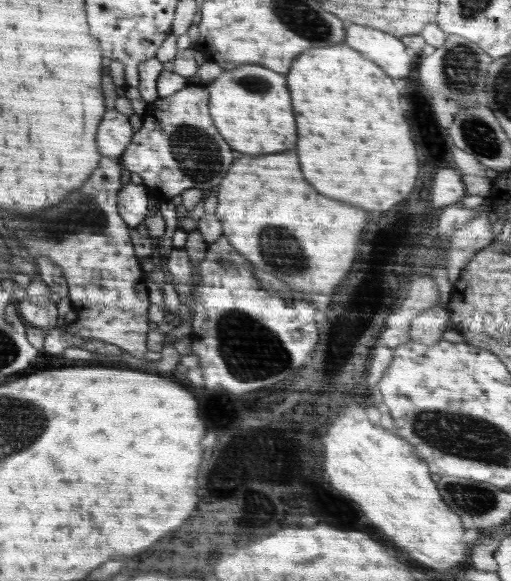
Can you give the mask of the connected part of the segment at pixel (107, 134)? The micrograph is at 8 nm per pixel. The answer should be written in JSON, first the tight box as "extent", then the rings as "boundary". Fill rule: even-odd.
{"extent":[100,109,132,158],"boundary":[[[108,109],[104,115],[104,124],[100,124],[100,153],[106,158],[120,158],[130,146],[132,128],[123,113]]]}

